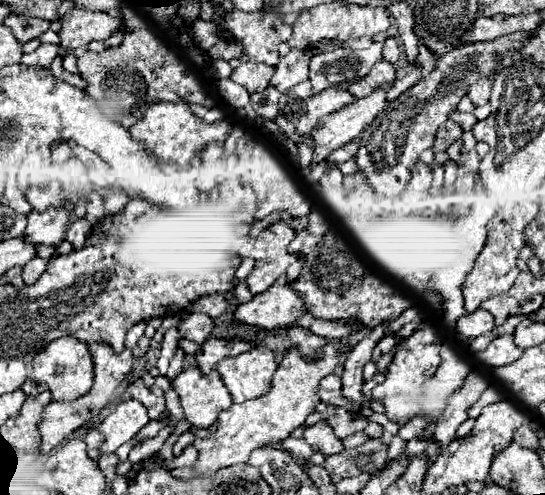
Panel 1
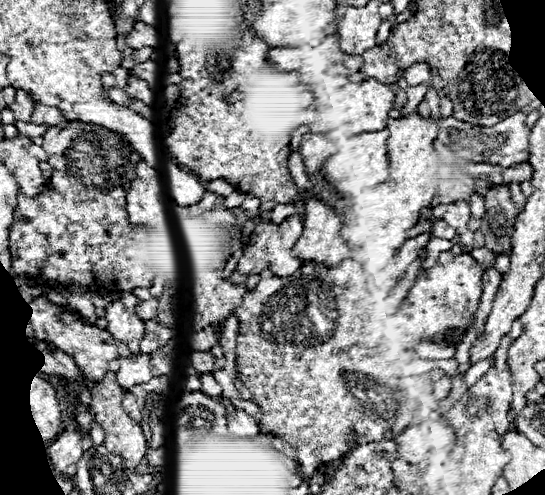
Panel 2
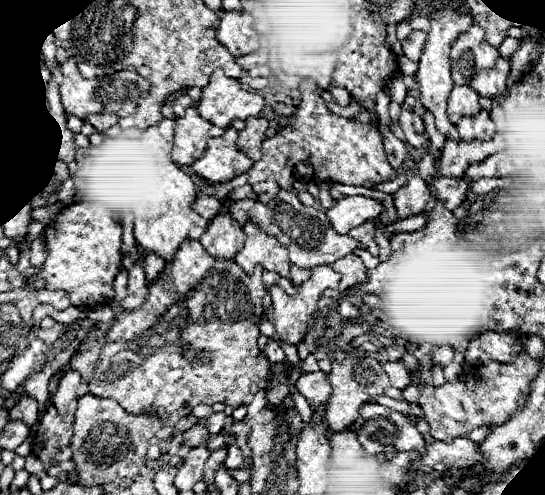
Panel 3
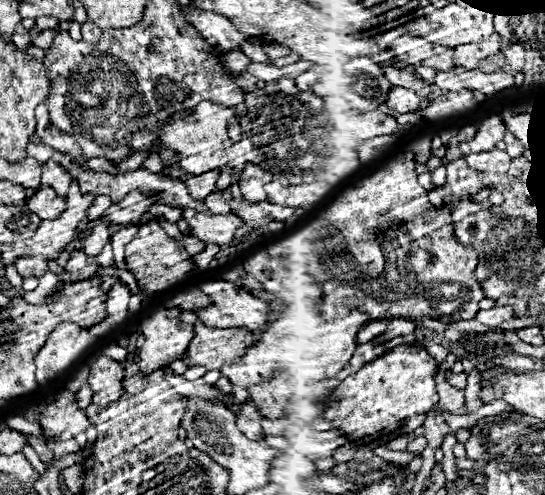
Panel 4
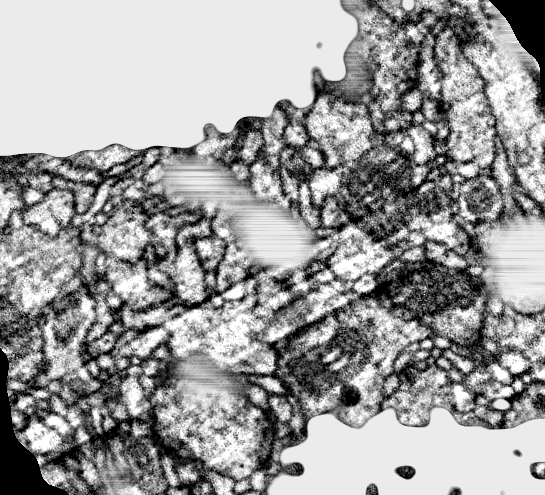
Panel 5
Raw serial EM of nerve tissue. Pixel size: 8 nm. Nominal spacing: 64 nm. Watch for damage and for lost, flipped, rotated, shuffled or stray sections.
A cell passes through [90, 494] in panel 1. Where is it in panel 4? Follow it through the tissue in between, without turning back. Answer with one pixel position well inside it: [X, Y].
[64, 415]

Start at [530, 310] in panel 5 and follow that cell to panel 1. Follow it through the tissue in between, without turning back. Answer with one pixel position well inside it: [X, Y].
[341, 127]

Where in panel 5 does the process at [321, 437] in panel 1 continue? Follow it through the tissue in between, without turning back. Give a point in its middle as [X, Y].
[141, 343]

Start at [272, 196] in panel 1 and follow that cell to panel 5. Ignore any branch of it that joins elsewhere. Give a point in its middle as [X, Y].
[358, 253]

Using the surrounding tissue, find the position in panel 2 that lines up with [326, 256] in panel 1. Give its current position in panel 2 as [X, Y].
[297, 289]

